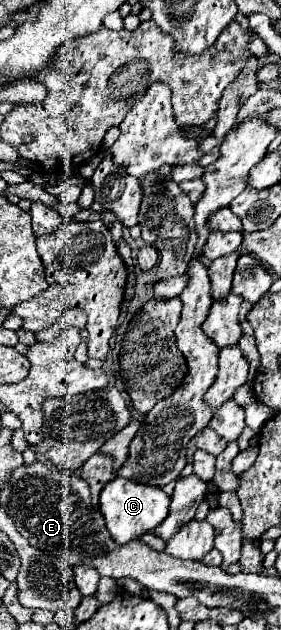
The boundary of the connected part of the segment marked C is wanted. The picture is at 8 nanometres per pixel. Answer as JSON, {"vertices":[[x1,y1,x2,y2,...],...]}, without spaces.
{"vertices":[[117,476,101,490,99,508,101,508,101,514,105,516,105,522,113,540,117,540,119,544,125,544,129,540,139,538,141,534,151,532,155,526,159,526,167,518,169,496,163,492,163,488,139,484,133,480,123,480,121,476]]}

